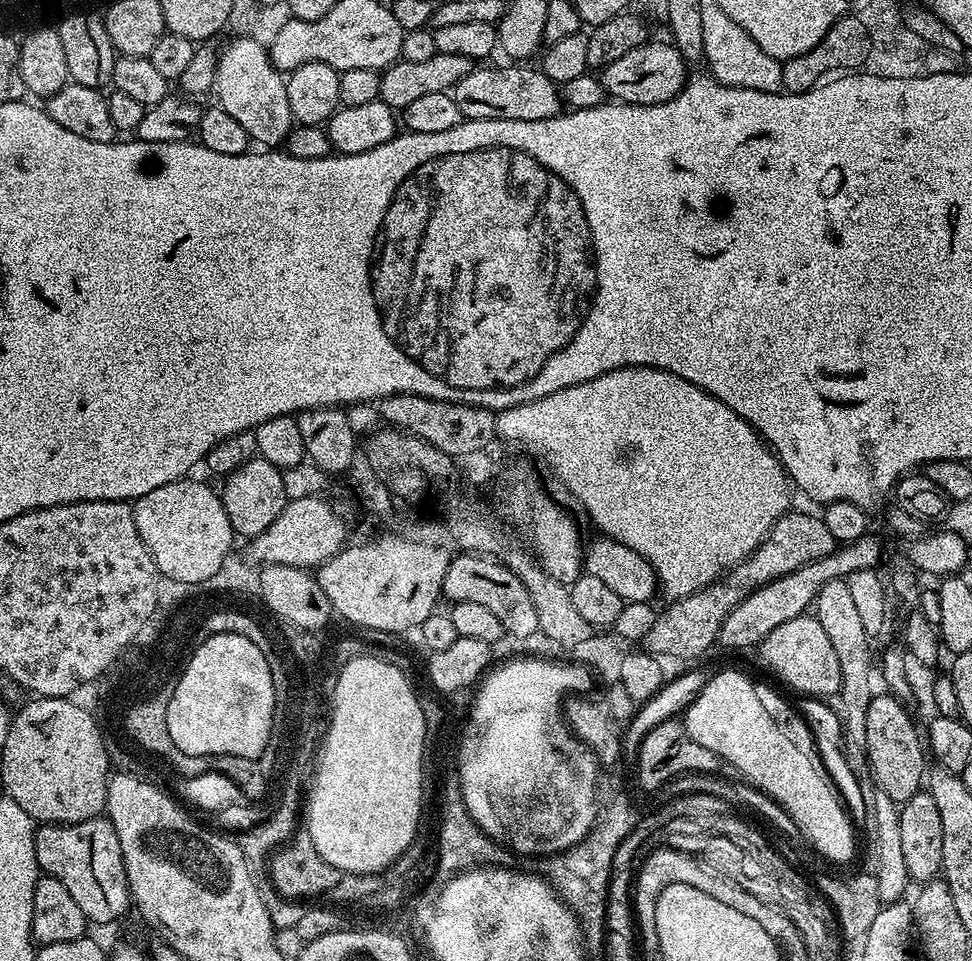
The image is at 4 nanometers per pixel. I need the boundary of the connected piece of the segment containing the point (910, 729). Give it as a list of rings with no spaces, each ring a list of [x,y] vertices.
[[[891,694],[873,695],[870,706],[866,710],[866,746],[868,747],[868,764],[872,767],[872,777],[876,779],[876,785],[890,798],[897,806],[903,806],[914,794],[921,791],[926,780],[926,768],[924,772],[924,756],[926,760],[926,744],[922,739],[922,732],[916,729],[912,721],[913,713],[904,709],[905,705]]]

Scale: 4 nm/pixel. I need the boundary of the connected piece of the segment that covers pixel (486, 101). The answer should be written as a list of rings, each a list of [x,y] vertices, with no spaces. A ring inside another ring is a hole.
[[[508,66],[512,68],[473,67],[466,78],[462,78],[450,89],[454,102],[458,102],[458,110],[462,110],[465,118],[470,120],[517,120],[518,122],[538,122],[551,116],[561,115],[562,96],[558,86],[539,67]]]

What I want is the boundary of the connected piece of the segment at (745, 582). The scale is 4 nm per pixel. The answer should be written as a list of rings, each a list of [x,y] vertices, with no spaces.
[[[789,510],[784,517],[768,531],[768,536],[744,560],[715,584],[700,592],[690,594],[681,600],[671,601],[665,612],[661,611],[654,622],[654,630],[646,634],[643,647],[657,657],[673,656],[676,660],[692,660],[700,656],[711,644],[715,645],[720,638],[722,622],[726,622],[726,614],[738,606],[738,602],[748,596],[756,588],[769,584],[780,576],[790,574],[826,554],[835,552],[838,542],[830,530],[826,530],[826,522],[819,515],[811,516],[808,512]]]

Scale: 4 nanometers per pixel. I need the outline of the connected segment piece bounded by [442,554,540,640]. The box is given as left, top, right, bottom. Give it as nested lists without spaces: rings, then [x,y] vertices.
[[[456,554],[448,561],[446,578],[442,582],[442,596],[445,601],[475,602],[488,608],[502,622],[505,633],[509,637],[517,636],[524,640],[527,636],[536,636],[540,628],[537,611],[530,602],[525,586],[500,562],[487,555]]]

